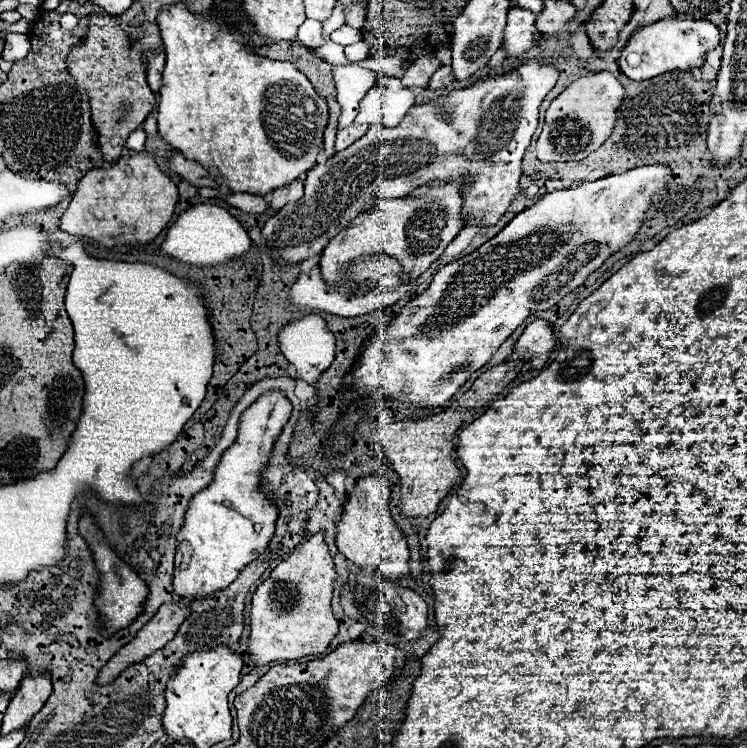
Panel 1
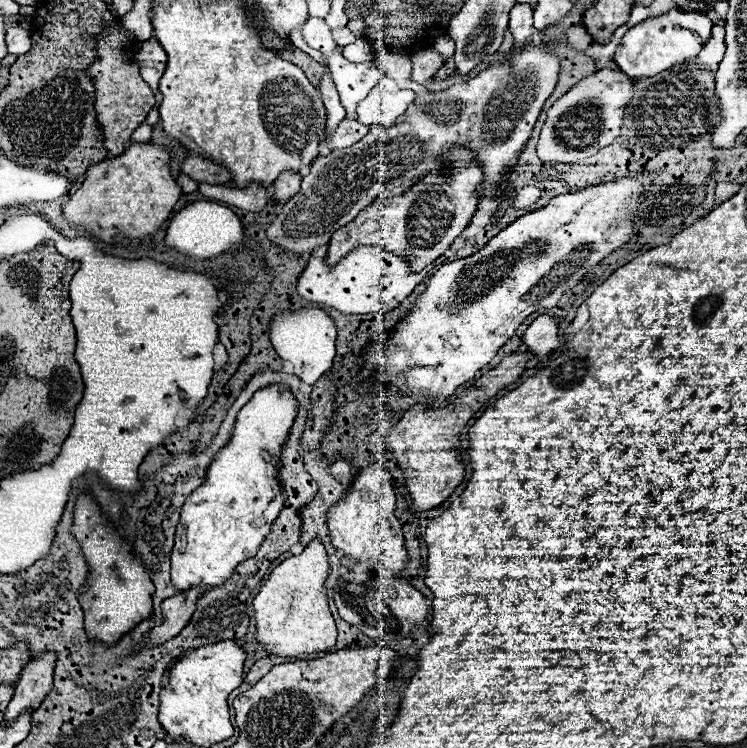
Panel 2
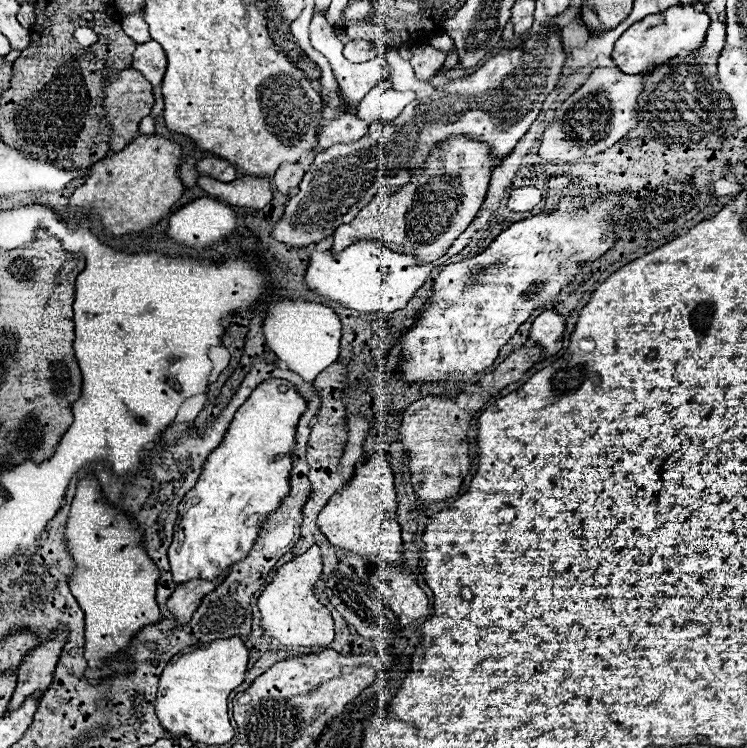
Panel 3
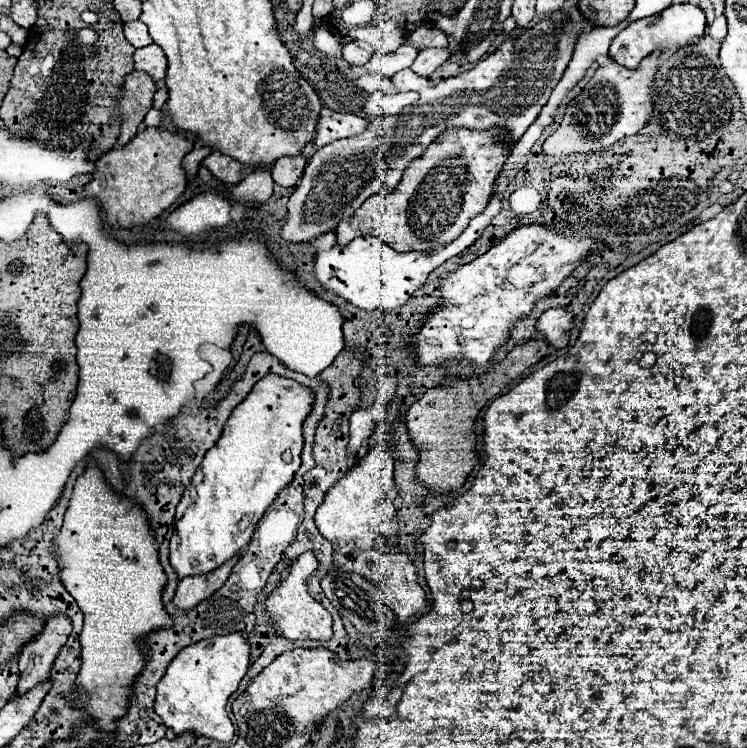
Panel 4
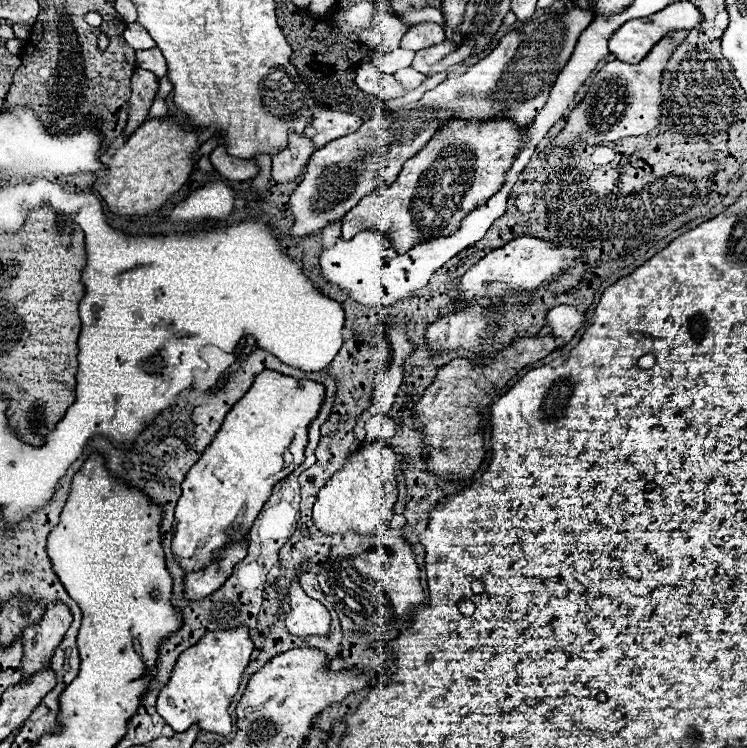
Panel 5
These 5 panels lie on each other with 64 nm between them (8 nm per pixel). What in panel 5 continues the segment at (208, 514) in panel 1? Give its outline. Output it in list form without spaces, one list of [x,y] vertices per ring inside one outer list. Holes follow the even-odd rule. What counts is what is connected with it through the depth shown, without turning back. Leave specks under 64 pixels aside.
[[[264,370],[254,378],[250,390],[228,412],[214,440],[182,482],[172,552],[186,572],[206,568],[218,550],[248,534],[272,486],[302,462],[308,426],[318,416],[322,402],[324,386],[320,382],[298,380],[274,370]]]

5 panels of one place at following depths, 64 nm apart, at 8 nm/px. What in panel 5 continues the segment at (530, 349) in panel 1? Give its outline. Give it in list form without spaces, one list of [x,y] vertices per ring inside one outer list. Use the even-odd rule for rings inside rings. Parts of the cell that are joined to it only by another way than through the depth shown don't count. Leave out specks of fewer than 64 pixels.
[[[560,304],[548,312],[548,326],[552,328],[550,334],[554,334],[562,344],[570,342],[574,334],[584,326],[586,318],[584,312],[580,312],[576,306],[570,304]]]

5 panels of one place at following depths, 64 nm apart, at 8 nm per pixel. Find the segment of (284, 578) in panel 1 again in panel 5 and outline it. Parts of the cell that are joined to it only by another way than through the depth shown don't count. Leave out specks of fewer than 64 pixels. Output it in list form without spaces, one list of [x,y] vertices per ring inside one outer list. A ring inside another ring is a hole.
[[[292,582],[286,626],[294,636],[324,636],[330,628],[330,612],[318,600],[308,598],[298,582]]]

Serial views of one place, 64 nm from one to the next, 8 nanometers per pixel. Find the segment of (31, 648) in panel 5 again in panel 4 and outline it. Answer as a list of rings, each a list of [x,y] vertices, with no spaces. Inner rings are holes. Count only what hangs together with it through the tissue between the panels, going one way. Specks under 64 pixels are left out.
[[[56,614],[46,620],[44,628],[24,644],[20,662],[20,680],[18,692],[24,694],[26,690],[34,688],[38,682],[44,682],[50,676],[50,668],[54,658],[58,656],[60,648],[66,644],[68,634],[72,630],[72,622],[66,614]]]

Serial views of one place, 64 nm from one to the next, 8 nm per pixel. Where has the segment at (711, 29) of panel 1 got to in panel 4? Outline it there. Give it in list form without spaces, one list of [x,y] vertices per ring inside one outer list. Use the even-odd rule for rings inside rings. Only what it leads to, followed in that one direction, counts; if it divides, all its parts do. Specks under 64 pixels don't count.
[[[674,4],[654,16],[648,16],[648,18],[642,18],[642,20],[636,20],[636,22],[630,22],[610,44],[610,56],[626,66],[626,68],[638,68],[638,64],[648,56],[652,54],[654,50],[658,48],[664,48],[664,50],[678,50],[686,44],[690,44],[692,38],[700,38],[704,34],[704,26],[706,26],[706,14],[698,8],[698,6],[692,6],[692,4]]]

